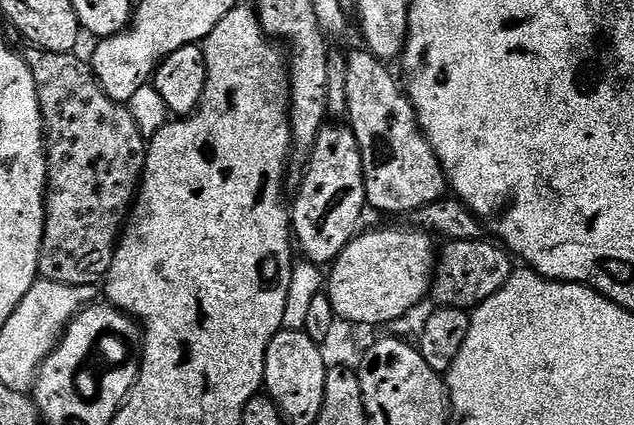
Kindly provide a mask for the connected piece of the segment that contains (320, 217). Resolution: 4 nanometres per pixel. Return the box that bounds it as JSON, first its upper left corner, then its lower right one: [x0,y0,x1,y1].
[292,123,368,267]

